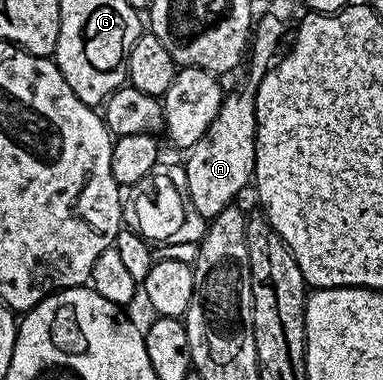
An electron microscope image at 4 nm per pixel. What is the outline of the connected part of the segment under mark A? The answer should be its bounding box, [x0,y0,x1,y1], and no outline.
[184,17,288,219]

